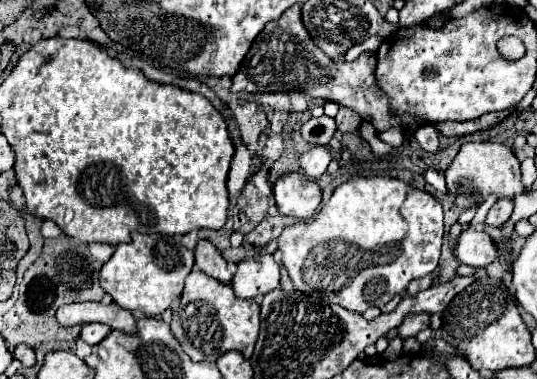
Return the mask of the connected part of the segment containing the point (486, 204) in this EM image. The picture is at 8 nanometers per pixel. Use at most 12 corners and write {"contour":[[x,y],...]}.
{"contour":[[490,195],[479,205],[470,225],[484,224],[489,209],[498,198]]}

